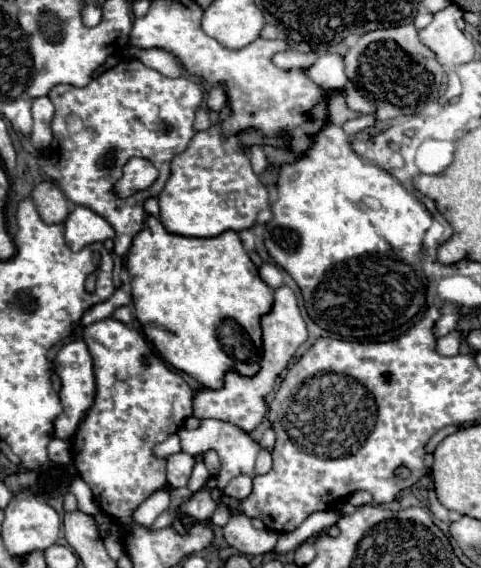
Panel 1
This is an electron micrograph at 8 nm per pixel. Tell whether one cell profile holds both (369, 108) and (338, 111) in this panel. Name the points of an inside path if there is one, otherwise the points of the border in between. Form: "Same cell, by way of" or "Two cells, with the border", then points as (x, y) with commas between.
Two cells, with the border (339, 91), (342, 92), (342, 94), (344, 95), (347, 107), (351, 111), (360, 113), (360, 116)

